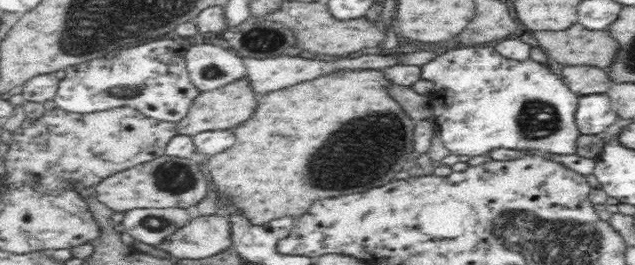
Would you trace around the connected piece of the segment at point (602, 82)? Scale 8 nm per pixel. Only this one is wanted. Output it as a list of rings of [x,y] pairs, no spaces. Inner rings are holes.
[[[560,66],[562,81],[578,96],[606,94],[614,81],[606,70],[594,66]]]

